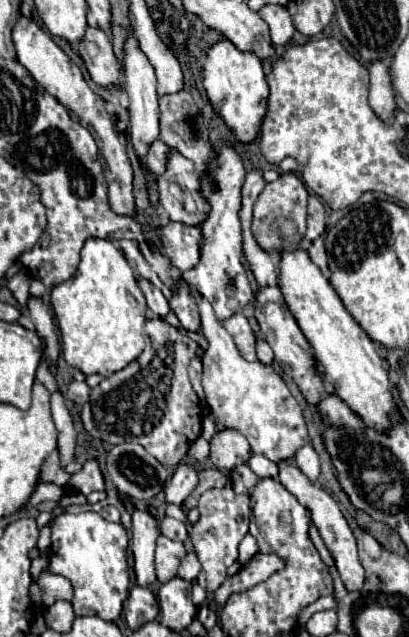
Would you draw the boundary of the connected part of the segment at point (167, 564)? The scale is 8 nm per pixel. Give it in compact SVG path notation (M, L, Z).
M166 536L158 538L158 546L156 546L156 576L158 576L158 580L162 584L176 576L180 560L184 558L184 554L186 554L186 548L184 548L182 542L168 540Z

